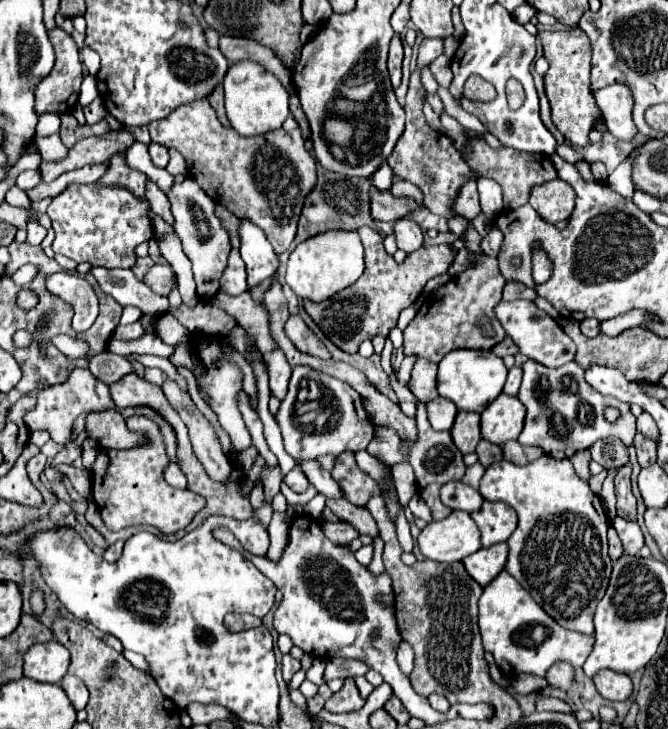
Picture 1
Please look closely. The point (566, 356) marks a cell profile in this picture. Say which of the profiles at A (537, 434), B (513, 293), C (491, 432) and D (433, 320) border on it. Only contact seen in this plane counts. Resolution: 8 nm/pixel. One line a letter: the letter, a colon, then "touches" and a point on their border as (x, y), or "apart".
A: touches (549, 366)
B: touches (518, 299)
C: apart
D: touches (497, 317)

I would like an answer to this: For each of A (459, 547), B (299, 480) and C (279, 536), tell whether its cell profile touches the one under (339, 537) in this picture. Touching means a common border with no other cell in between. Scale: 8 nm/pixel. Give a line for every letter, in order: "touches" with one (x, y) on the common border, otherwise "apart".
A: apart
B: apart
C: apart

